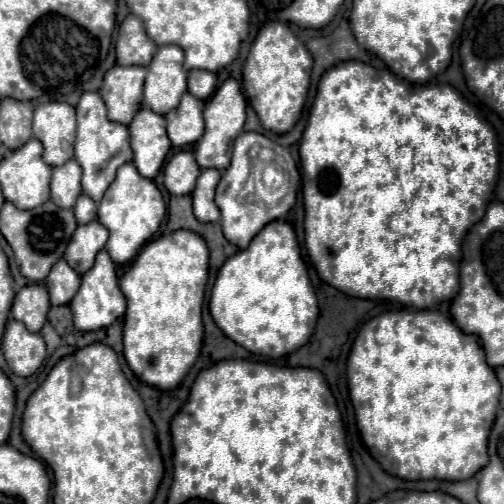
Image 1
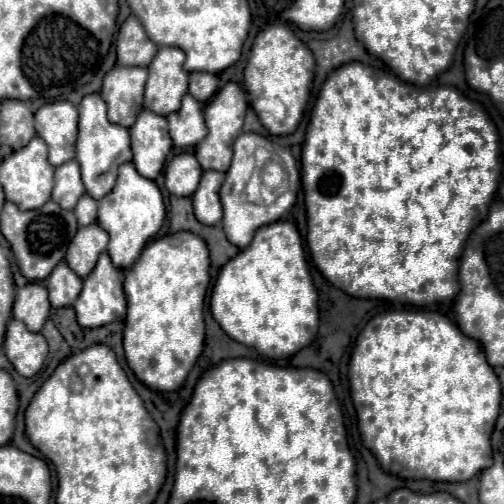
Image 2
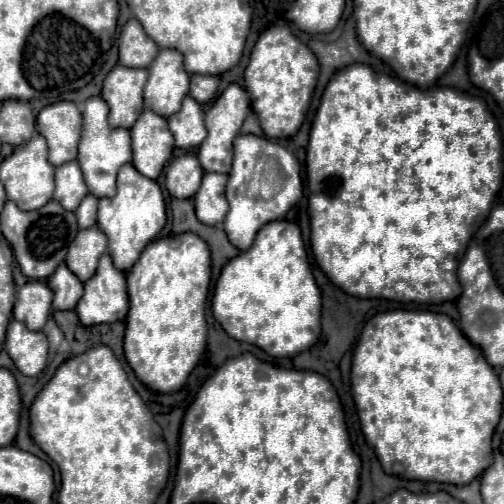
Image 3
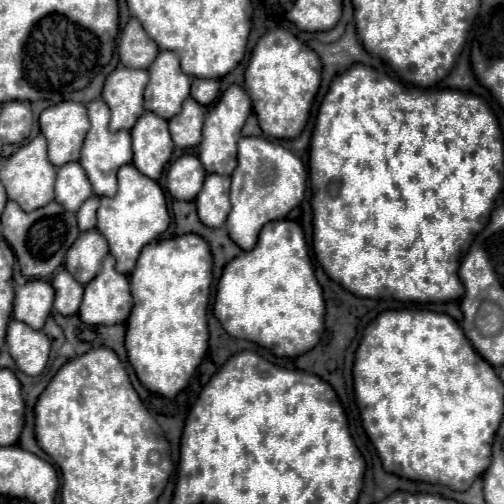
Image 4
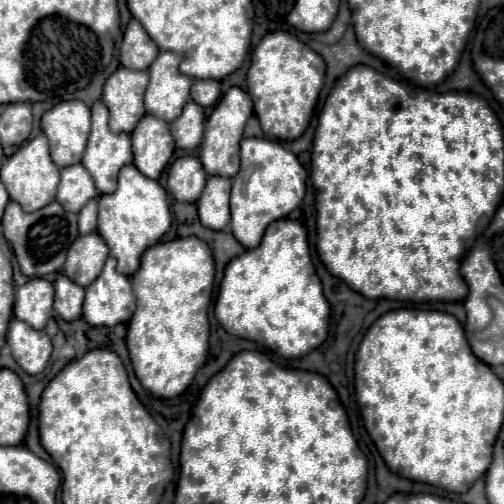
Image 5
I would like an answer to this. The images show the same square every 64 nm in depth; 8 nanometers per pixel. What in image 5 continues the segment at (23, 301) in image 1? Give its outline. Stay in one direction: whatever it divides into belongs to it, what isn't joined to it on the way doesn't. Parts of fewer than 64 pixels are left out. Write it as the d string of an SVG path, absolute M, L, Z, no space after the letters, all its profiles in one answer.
M30 278L24 286L16 290L14 316L18 320L24 320L26 324L32 324L32 328L42 330L52 314L52 300L52 282L44 278Z

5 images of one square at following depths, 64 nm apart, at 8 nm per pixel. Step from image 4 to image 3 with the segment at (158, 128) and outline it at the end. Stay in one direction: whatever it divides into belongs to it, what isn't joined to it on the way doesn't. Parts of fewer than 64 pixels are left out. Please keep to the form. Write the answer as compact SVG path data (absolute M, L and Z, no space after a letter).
M144 110L136 124L130 128L132 134L132 164L142 176L156 180L172 154L172 134L168 130L166 118Z

